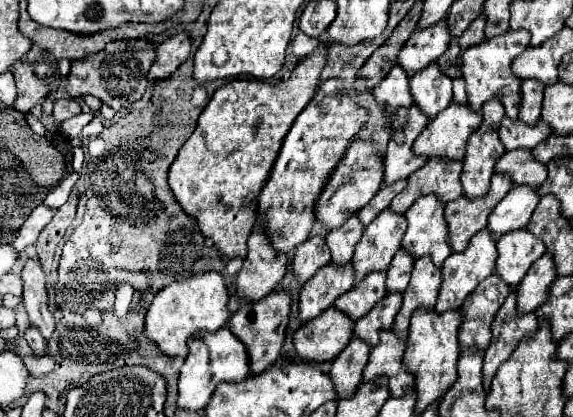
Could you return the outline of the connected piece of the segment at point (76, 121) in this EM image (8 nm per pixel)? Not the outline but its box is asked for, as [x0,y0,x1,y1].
[61,113,93,139]

